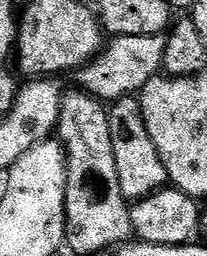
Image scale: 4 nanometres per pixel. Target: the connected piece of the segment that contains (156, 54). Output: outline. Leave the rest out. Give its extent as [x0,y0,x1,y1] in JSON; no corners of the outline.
[77,34,166,104]

